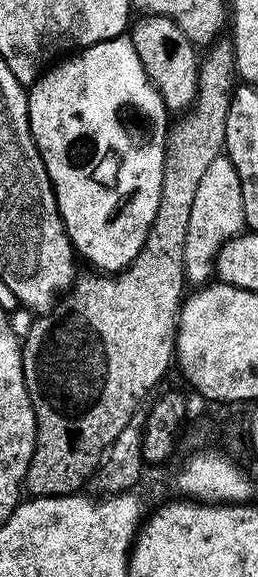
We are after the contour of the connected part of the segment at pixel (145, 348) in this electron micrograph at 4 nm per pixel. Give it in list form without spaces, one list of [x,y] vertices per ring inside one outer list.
[[[219,40],[215,42],[206,53],[208,53],[207,56],[205,57],[204,55],[199,64],[200,74],[196,100],[189,110],[178,117],[180,118],[178,121],[176,119],[168,127],[166,133],[164,187],[161,190],[159,212],[156,213],[156,218],[152,222],[151,228],[148,230],[147,240],[144,242],[139,256],[123,271],[113,272],[108,276],[93,276],[97,278],[89,278],[83,282],[78,281],[74,283],[68,293],[58,301],[55,309],[52,312],[46,313],[44,316],[38,317],[36,321],[34,321],[33,327],[29,329],[29,334],[23,338],[23,345],[21,348],[23,376],[27,384],[27,392],[29,393],[31,404],[33,405],[33,411],[37,417],[37,446],[33,450],[33,459],[29,465],[29,470],[25,473],[24,489],[34,498],[78,493],[78,491],[84,487],[81,485],[83,485],[84,482],[86,485],[86,483],[92,479],[94,472],[96,472],[98,466],[101,465],[102,458],[104,458],[107,451],[111,448],[111,444],[115,444],[115,436],[119,436],[119,432],[123,432],[123,428],[127,428],[127,424],[138,413],[137,405],[160,384],[161,377],[169,370],[169,365],[171,367],[174,365],[174,347],[172,345],[157,346],[157,334],[161,334],[165,330],[165,338],[169,341],[169,344],[176,343],[181,303],[183,301],[183,295],[186,293],[185,286],[187,287],[185,256],[191,207],[195,202],[195,193],[196,189],[199,188],[200,179],[203,177],[204,173],[207,172],[208,165],[211,164],[212,160],[219,158],[224,151],[227,109],[230,108],[230,100],[237,84],[236,62],[234,60],[232,43],[227,40]]]

